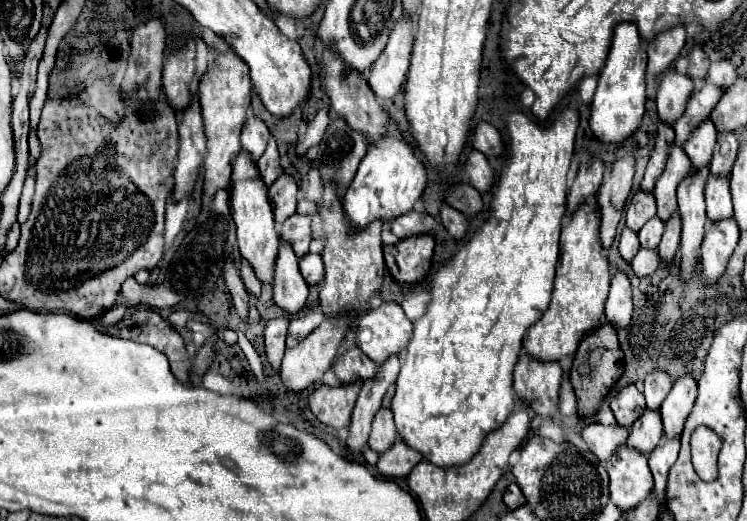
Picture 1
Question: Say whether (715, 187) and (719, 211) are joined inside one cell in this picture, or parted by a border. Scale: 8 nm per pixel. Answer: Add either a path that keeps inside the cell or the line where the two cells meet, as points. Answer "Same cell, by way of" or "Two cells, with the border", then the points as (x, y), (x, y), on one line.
Same cell, by way of (726, 198)

